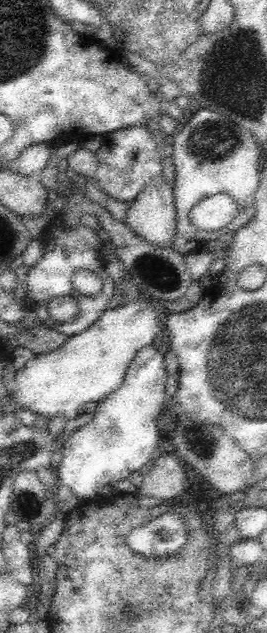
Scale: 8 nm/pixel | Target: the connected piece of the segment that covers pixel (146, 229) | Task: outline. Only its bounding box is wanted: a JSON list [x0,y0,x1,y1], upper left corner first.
[124,176,177,247]

